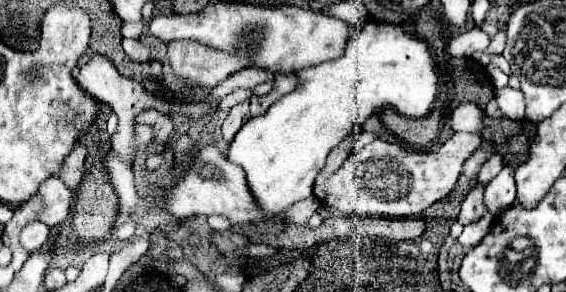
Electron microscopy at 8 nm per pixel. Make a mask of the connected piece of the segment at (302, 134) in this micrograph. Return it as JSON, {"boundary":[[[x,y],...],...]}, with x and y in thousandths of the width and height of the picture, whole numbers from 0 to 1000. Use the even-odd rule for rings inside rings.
{"boundary":[[[650,72],[622,134],[618,134],[618,147],[615,147],[615,161],[611,161],[611,182],[604,188],[604,195],[597,195],[597,202],[590,202],[590,209],[576,209],[576,216],[569,216],[569,223],[558,223],[558,229],[544,229],[544,236],[534,236],[534,243],[527,243],[527,291],[523,291],[523,305],[519,312],[512,312],[512,318],[505,318],[502,332],[495,332],[484,360],[477,360],[477,373],[466,387],[466,394],[459,394],[459,401],[445,401],[445,408],[438,408],[431,428],[428,428],[428,442],[417,455],[417,469],[413,469],[413,483],[406,490],[406,503],[403,503],[403,545],[406,545],[406,558],[417,558],[417,565],[424,565],[431,586],[435,586],[435,613],[438,613],[438,634],[442,634],[442,654],[449,661],[449,675],[452,675],[452,688],[459,695],[459,709],[470,723],[470,729],[477,729],[477,736],[488,736],[488,743],[495,743],[498,729],[502,729],[502,716],[505,709],[512,709],[516,695],[523,695],[523,688],[530,688],[530,682],[541,682],[541,675],[551,675],[551,634],[555,634],[555,613],[558,613],[558,599],[562,599],[562,586],[572,572],[572,551],[576,551],[576,538],[580,538],[580,524],[625,442],[625,435],[636,435],[654,394],[661,394],[661,387],[668,387],[671,373],[678,373],[678,366],[696,366],[703,387],[710,387],[710,394],[717,394],[717,401],[731,401],[731,408],[739,408],[739,401],[749,401],[760,373],[763,373],[763,353],[770,346],[770,325],[774,325],[774,250],[770,250],[770,209],[767,209],[767,195],[763,195],[763,182],[760,182],[760,161],[756,161],[756,147],[753,140],[746,140],[746,134],[735,134],[735,127],[728,127],[728,120],[721,120],[717,106],[710,106],[710,92],[707,86],[696,86],[689,79],[664,75],[664,72]]]}

